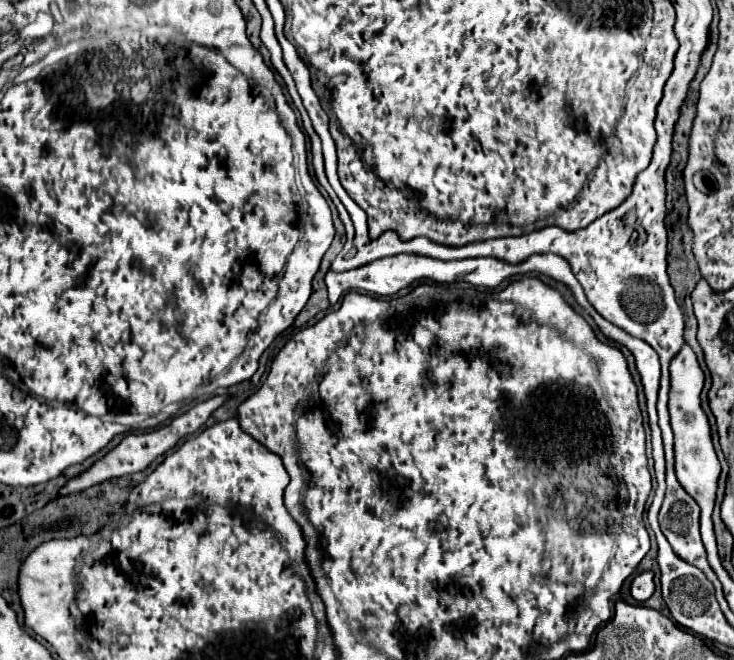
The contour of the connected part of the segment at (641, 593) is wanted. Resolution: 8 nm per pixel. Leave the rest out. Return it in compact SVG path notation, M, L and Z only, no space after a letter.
M643 572L643 574L635 576L635 580L633 580L633 584L631 584L631 596L633 596L637 602L645 602L653 592L655 592L653 572Z

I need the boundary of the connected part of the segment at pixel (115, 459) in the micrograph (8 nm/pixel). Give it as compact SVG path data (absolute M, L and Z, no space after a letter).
M215 396L215 398L209 398L205 402L199 402L195 404L191 410L187 410L185 414L181 416L175 416L167 426L161 426L153 432L143 432L143 434L129 434L121 440L121 444L117 448L113 448L109 454L105 454L105 458L97 460L89 470L85 470L81 476L69 480L63 488L61 488L61 494L71 494L71 492L79 492L79 490L85 490L89 486L95 486L95 484L101 484L109 478L115 478L115 476L127 476L127 474L135 474L135 472L141 472L145 470L157 456L161 456L163 452L171 450L181 438L185 438L187 434L193 434L195 430L199 430L201 424L207 422L207 418L211 416L211 412L215 408L219 408L221 404L225 402L225 396Z

